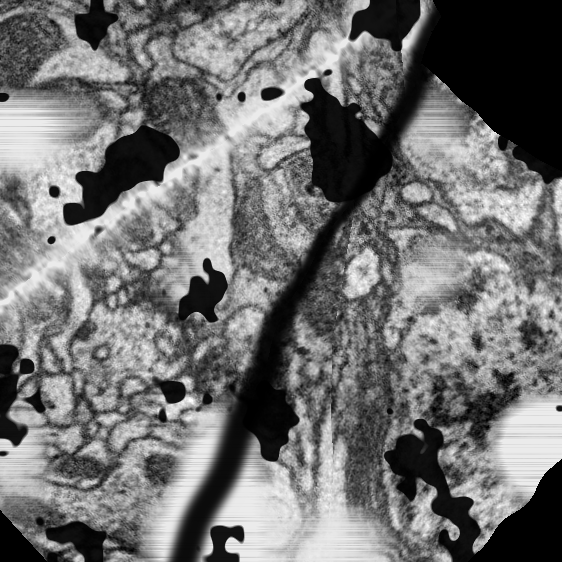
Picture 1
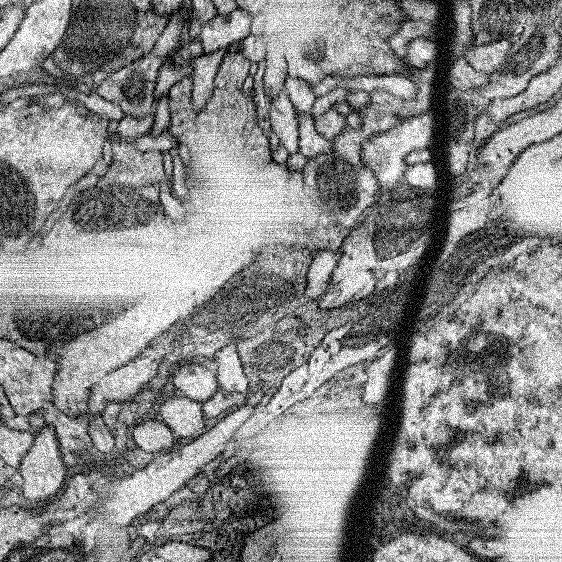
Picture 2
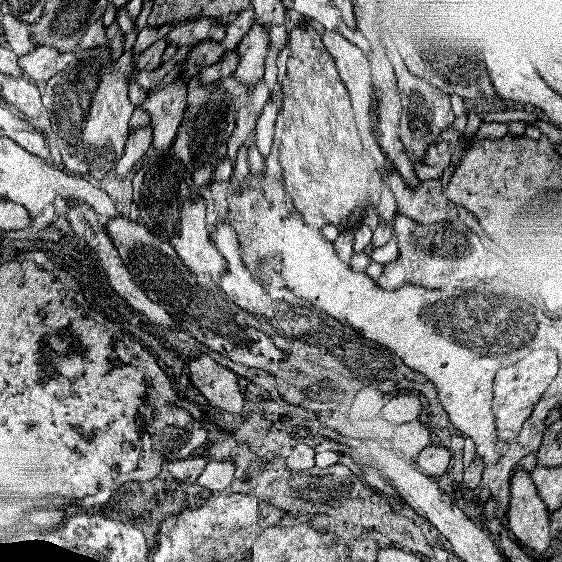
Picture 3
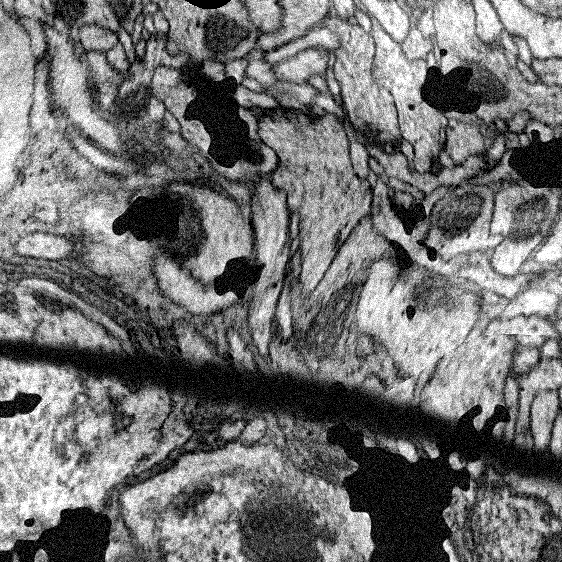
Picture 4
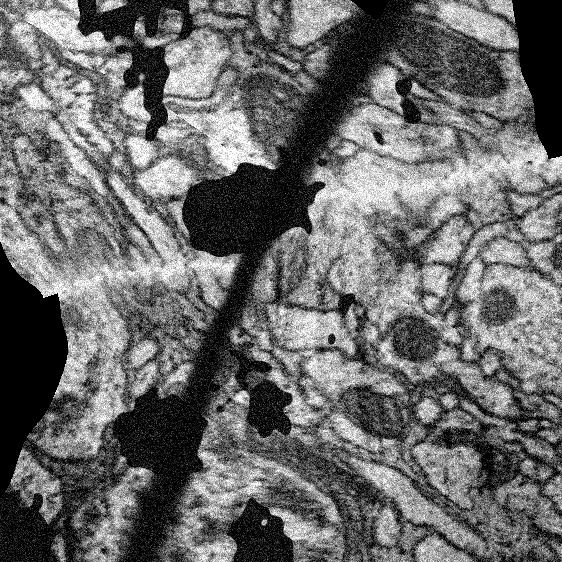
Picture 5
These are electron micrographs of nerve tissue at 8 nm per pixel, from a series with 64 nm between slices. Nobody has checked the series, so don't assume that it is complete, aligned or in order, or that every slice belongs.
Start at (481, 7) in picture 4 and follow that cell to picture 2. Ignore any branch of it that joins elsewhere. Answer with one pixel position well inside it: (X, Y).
(45, 22)

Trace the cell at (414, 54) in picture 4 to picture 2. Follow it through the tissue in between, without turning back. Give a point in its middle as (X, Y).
(190, 50)

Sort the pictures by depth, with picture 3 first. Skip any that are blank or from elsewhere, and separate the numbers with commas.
3, 2, 1, 5, 4

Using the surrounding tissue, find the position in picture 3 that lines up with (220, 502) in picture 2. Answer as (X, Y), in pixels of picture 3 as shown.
(377, 508)

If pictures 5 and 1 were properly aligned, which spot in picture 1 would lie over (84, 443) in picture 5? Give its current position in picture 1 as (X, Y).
(517, 225)

